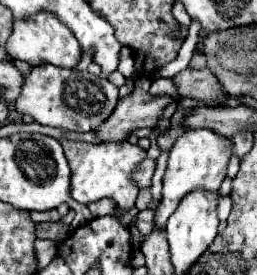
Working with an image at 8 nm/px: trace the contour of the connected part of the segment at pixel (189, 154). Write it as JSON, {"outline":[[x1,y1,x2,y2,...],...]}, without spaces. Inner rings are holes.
{"outline":[[191,129,189,133,185,131,169,153,169,165,163,175,163,199,155,211,155,223,163,227,169,215,177,209,183,195,187,195,189,191,195,191,199,187,219,189,221,181,227,175,231,155,233,155,233,141,229,137,219,135,211,129]]}

